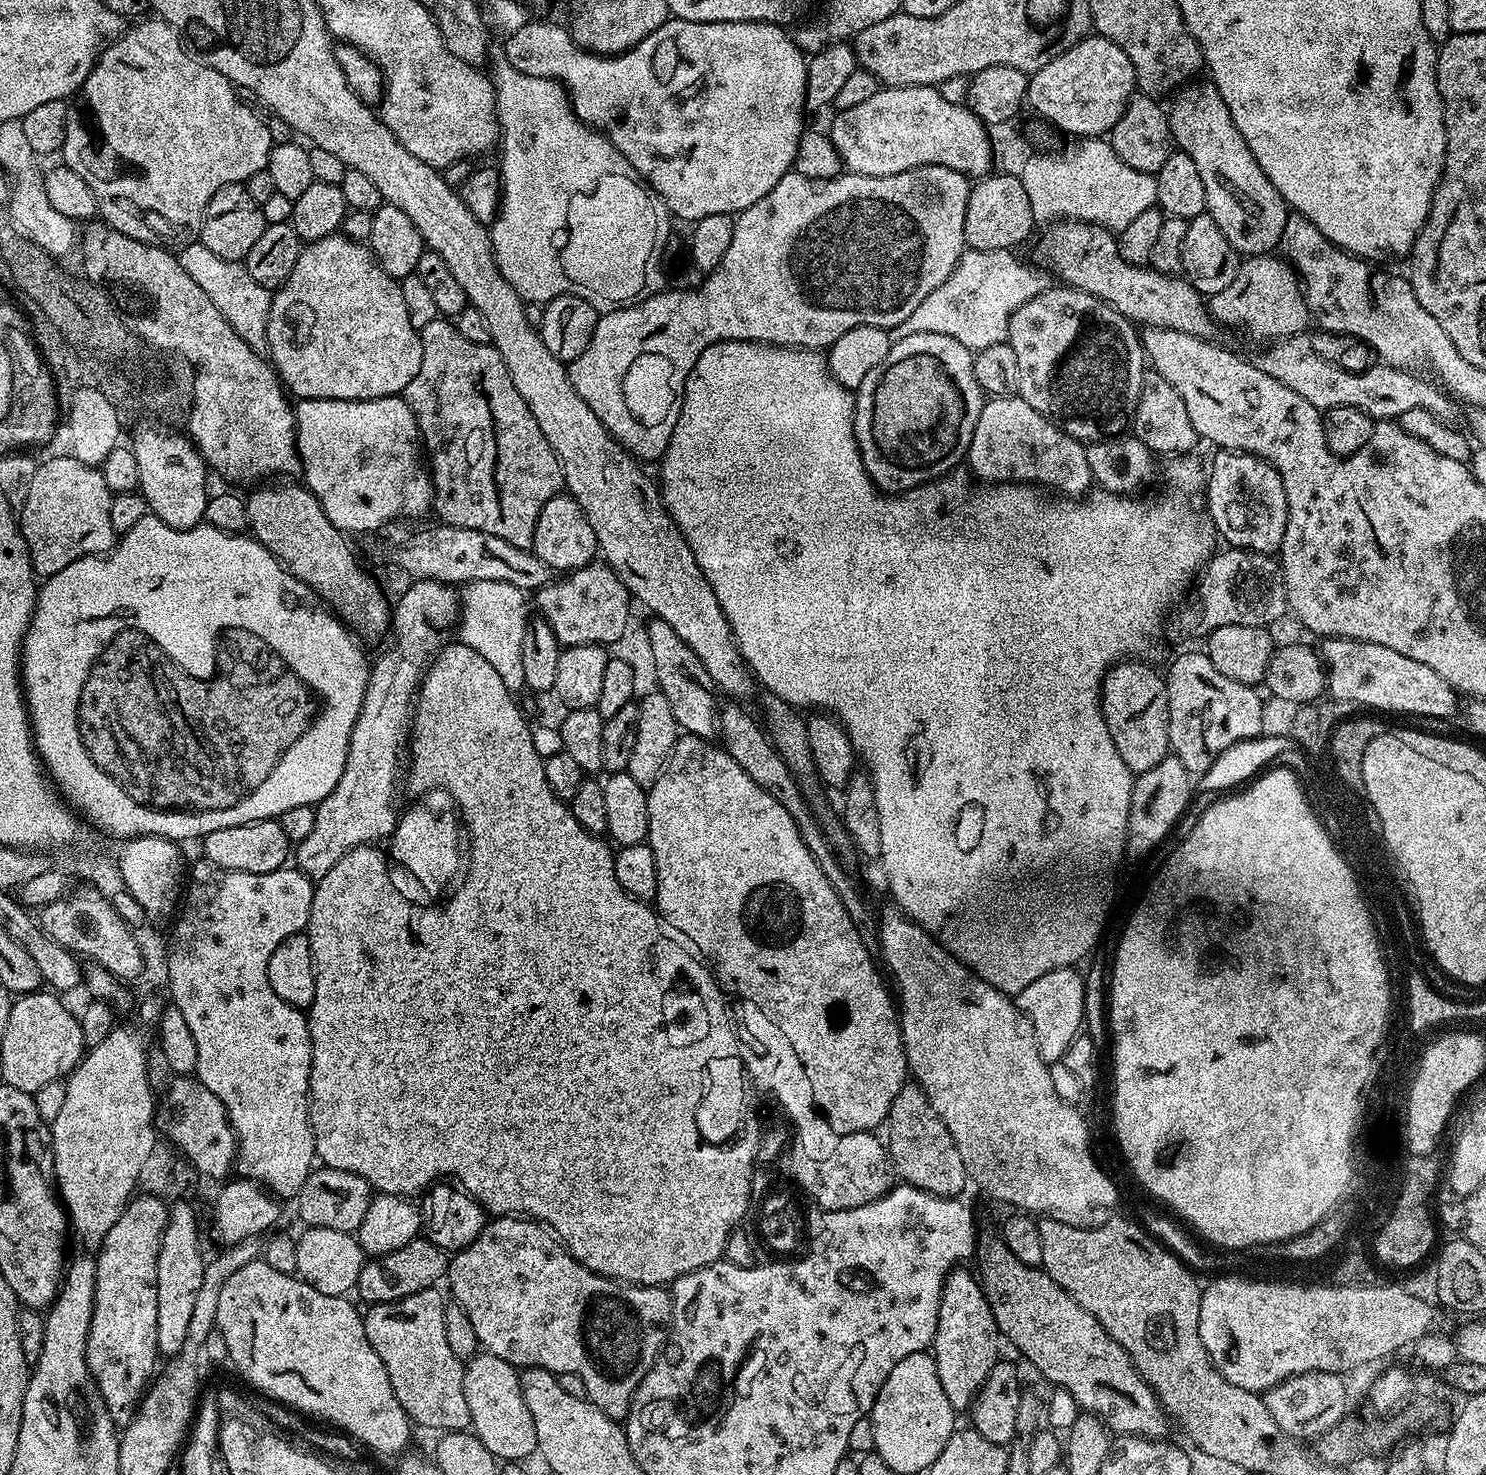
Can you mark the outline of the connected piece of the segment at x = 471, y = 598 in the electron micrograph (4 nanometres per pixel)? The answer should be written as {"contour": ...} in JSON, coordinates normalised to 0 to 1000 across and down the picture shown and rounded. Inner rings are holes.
{"contour":[[[319,395],[312,399],[308,413],[309,436],[316,438],[316,441],[322,441],[345,471],[353,468],[351,460],[351,433],[353,432],[353,399],[346,397],[343,395]]]}

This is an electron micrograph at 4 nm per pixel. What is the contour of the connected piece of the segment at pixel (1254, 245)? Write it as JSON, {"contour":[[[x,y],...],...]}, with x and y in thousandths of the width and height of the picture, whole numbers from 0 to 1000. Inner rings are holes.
{"contour":[[[800,56],[793,60],[788,68],[789,73],[785,74],[786,85],[791,100],[803,107],[809,126],[812,126],[812,146],[820,151],[820,156],[825,159],[825,164],[828,164],[829,169],[837,175],[855,172],[861,168],[861,162],[868,146],[867,138],[864,136],[863,132],[860,132],[857,123],[852,121],[844,104],[841,104],[841,99],[838,99],[838,94],[836,94],[836,91],[830,85],[830,80],[828,80],[828,75],[825,69],[822,69],[822,64],[820,64],[818,58],[815,56],[805,56]]]}

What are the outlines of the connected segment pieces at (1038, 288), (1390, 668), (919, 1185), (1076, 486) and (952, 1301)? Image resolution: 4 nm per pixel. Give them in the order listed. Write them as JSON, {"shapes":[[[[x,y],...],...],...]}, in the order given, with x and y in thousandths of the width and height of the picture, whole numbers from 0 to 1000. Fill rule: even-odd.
{"shapes":[[[[649,169],[646,173],[646,176],[643,178],[643,182],[631,194],[631,197],[628,197],[623,199],[623,203],[618,206],[615,212],[606,218],[604,221],[598,223],[598,228],[601,233],[607,231],[614,226],[630,226],[637,226],[645,232],[652,235],[662,235],[663,233],[674,233],[678,230],[678,222],[680,216],[685,210],[685,207],[690,206],[693,202],[706,195],[707,190],[702,181],[697,182],[694,179],[691,179],[689,176],[684,174],[684,172],[681,169],[674,171],[655,171]]],[[[897,431],[888,435],[888,449],[891,452],[892,469],[899,475],[919,477],[927,480],[927,483],[945,483],[948,485],[977,485],[980,483],[981,470],[962,452],[941,443],[941,441],[933,441],[922,435],[914,435],[908,433]]],[[[612,734],[607,739],[604,739],[604,744],[602,744],[599,750],[597,765],[598,783],[600,785],[602,797],[608,802],[629,811],[643,812],[647,810],[649,803],[652,802],[647,791],[647,782],[645,782],[645,777],[642,777],[642,772],[639,772],[639,766],[637,766],[634,758],[631,758],[618,735]]],[[[686,267],[663,271],[661,281],[658,281],[658,289],[655,289],[655,294],[653,297],[651,315],[652,317],[651,319],[657,326],[692,327],[695,329],[702,329],[716,338],[726,338],[736,328],[734,313],[731,313],[730,302],[715,293],[709,285],[699,281],[699,278],[696,278],[696,275],[693,275],[693,273],[690,273]]],[[[641,861],[635,867],[631,899],[626,917],[630,920],[631,937],[634,937],[634,942],[637,944],[637,948],[639,948],[639,953],[643,955],[644,958],[649,959],[656,952],[659,940],[663,938],[665,932],[672,924],[672,901],[668,886],[665,885],[659,867],[655,863],[653,865],[651,862],[646,862],[649,861]]]]}

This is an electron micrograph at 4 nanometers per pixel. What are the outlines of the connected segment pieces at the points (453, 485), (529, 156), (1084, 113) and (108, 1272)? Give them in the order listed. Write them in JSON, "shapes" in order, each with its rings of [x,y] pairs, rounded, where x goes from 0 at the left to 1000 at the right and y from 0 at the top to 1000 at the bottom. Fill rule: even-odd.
{"shapes":[[[[295,216],[289,218],[287,222],[282,223],[283,231],[284,232],[284,248],[281,248],[281,254],[271,264],[272,272],[276,275],[279,283],[283,289],[285,303],[289,310],[289,322],[292,332],[292,347],[296,349],[298,355],[306,358],[314,359],[324,359],[327,362],[332,362],[332,365],[338,365],[343,367],[343,370],[357,372],[359,365],[359,357],[362,354],[362,348],[365,348],[365,343],[370,340],[370,338],[378,336],[380,331],[380,320],[377,317],[377,311],[373,308],[370,300],[367,300],[367,294],[359,286],[359,281],[357,281],[357,275],[351,273],[351,267],[346,264],[346,259],[341,251],[341,245],[335,240],[335,237],[330,233],[320,233],[308,226],[306,219],[301,216]]],[[[336,42],[334,46],[332,56],[334,58],[334,75],[336,82],[338,94],[335,98],[335,104],[336,103],[336,111],[335,111],[336,142],[330,153],[330,159],[331,161],[331,172],[334,173],[334,180],[338,188],[341,188],[341,191],[343,191],[343,194],[346,194],[346,197],[349,201],[357,206],[367,207],[374,201],[388,201],[397,205],[404,213],[428,206],[429,204],[435,201],[435,196],[434,195],[425,195],[425,198],[420,198],[420,195],[417,195],[417,184],[420,184],[420,182],[417,182],[417,174],[412,174],[412,179],[409,179],[409,174],[406,174],[406,176],[404,176],[404,163],[406,163],[406,171],[417,171],[417,165],[420,165],[420,157],[417,157],[417,160],[415,160],[415,155],[452,155],[451,144],[448,138],[445,138],[444,133],[434,124],[429,117],[427,115],[427,113],[410,96],[406,89],[399,87],[398,84],[392,84],[389,81],[388,75],[385,74],[385,68],[382,66],[382,60],[376,54],[359,53],[357,50],[351,50],[349,47],[346,47],[346,45],[343,45],[341,42]]],[[[733,23],[720,31],[720,34],[712,37],[712,39],[704,42],[701,47],[694,49],[690,71],[700,78],[698,79],[701,82],[705,83],[709,87],[714,87],[715,89],[719,89],[721,94],[742,93],[748,90],[752,80],[755,80],[759,68],[764,62],[764,51],[763,45],[760,45],[760,39],[758,39],[754,32],[744,24]]],[[[105,809],[90,810],[86,817],[82,820],[82,826],[79,826],[79,828],[77,828],[77,831],[74,831],[74,837],[71,837],[70,843],[67,844],[66,851],[65,852],[65,877],[62,881],[62,896],[61,896],[59,909],[58,910],[58,921],[59,922],[59,927],[62,929],[62,934],[69,945],[73,959],[81,967],[85,966],[86,963],[89,962],[98,942],[100,940],[101,936],[103,935],[104,931],[106,929],[105,922],[106,923],[108,916],[106,913],[106,849],[109,838],[113,831],[114,820],[114,817],[112,816],[110,816],[108,813],[108,812]]]]}

